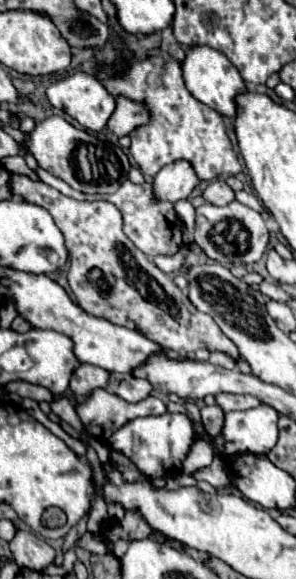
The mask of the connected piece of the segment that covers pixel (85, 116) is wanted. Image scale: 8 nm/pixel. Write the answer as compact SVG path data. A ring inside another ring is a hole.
M74 73L50 85L46 95L56 109L66 111L72 119L90 131L104 129L114 111L114 97L98 79L86 73Z

